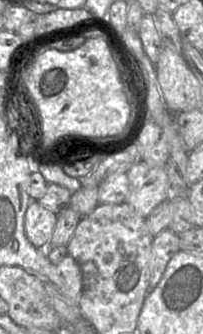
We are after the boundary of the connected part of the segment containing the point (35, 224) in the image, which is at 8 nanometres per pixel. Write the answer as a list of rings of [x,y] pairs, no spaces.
[[[31,200],[24,216],[24,230],[29,242],[41,248],[50,242],[57,215],[44,208],[38,200]]]

